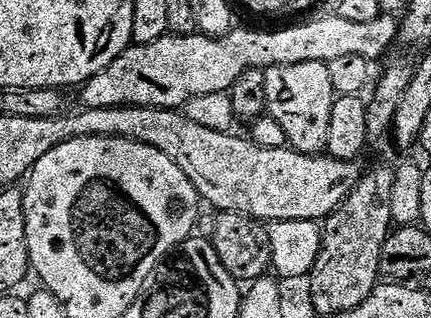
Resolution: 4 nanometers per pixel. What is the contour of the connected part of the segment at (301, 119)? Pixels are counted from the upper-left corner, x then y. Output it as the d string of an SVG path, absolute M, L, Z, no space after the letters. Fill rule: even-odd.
M303 62L299 65L283 65L265 72L267 112L283 128L288 143L305 156L317 156L329 143L329 131L333 122L333 107L339 99L331 82L328 63Z

